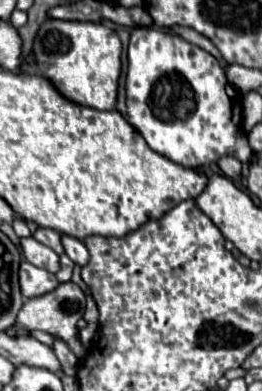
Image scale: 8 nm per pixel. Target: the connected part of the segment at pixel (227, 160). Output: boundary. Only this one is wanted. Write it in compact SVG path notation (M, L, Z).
M222 155L218 159L218 167L222 169L222 173L228 177L228 179L234 179L234 181L240 181L240 171L242 171L242 163L234 157L234 155Z

